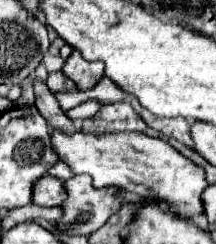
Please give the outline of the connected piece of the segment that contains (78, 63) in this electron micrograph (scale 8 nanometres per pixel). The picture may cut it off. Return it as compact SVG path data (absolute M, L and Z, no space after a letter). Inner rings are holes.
M74 50L70 54L70 58L66 60L62 72L76 82L78 90L88 90L92 86L96 86L100 82L100 78L104 76L104 64L102 62L86 62L78 50Z

